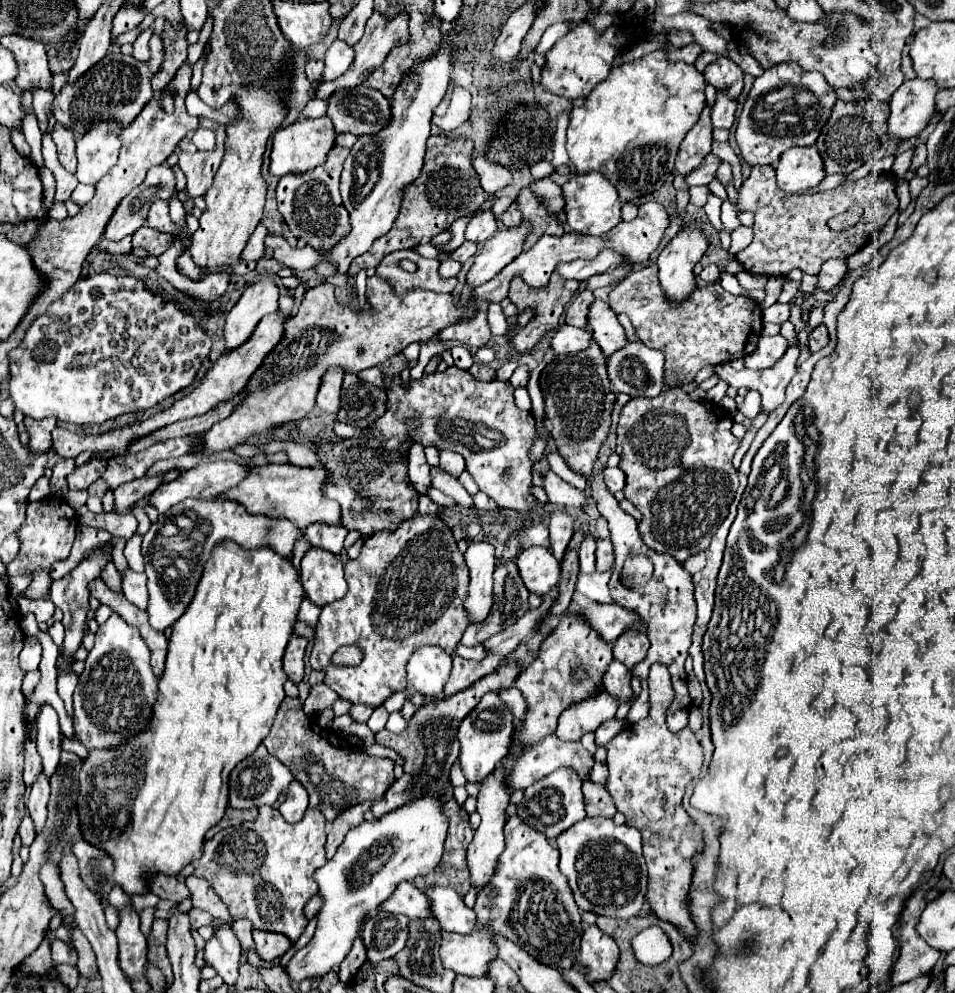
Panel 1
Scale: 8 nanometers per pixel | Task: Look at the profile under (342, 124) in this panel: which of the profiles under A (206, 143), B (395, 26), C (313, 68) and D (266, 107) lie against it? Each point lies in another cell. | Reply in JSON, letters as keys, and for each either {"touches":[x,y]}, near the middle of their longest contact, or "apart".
{"A":"apart","B":{"touches":[344,87]},"C":"apart","D":"apart"}

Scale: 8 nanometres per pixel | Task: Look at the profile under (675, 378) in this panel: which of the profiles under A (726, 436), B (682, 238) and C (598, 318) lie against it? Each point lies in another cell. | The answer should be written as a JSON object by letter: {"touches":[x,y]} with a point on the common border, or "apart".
{"A":{"touches":[671,389]},"B":{"touches":[663,292]},"C":{"touches":[611,307]}}

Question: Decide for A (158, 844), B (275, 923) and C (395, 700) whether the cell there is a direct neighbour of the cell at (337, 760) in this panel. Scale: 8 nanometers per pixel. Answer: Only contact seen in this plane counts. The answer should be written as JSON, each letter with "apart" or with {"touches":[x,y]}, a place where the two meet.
{"A":{"touches":[273,720]},"B":{"touches":[321,813]},"C":"apart"}

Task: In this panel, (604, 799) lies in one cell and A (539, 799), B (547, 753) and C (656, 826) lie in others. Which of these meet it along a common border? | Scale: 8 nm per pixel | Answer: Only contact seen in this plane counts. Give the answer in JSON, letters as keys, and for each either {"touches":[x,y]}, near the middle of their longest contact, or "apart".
{"A":{"touches":[583,797]},"B":{"touches":[594,781]},"C":{"touches":[611,797]}}

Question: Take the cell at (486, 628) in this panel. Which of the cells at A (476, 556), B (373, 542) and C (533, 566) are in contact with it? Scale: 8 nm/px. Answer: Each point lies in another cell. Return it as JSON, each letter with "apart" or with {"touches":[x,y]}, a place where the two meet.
{"A":{"touches":[492,595]},"B":{"touches":[463,632]},"C":{"touches":[521,577]}}

